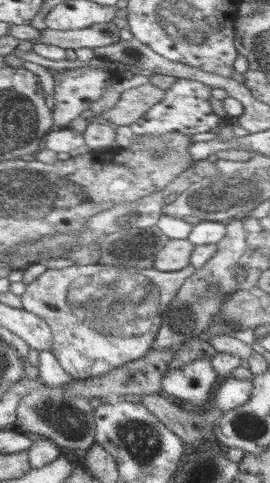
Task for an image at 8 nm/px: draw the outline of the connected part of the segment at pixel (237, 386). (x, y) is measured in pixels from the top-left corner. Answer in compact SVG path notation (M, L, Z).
M228 376L212 395L211 400L207 403L208 408L216 408L224 413L236 407L241 407L248 402L251 390L251 381Z

